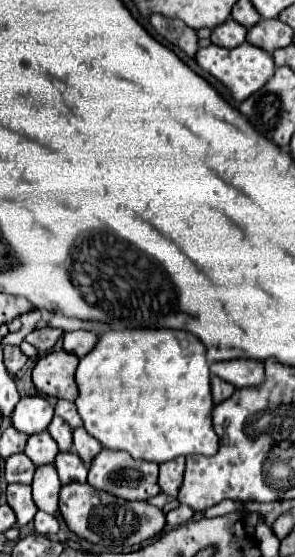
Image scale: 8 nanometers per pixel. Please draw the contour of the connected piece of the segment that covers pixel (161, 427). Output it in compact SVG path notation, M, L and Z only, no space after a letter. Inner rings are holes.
M107 330L95 348L79 362L77 366L77 386L79 386L79 398L75 400L77 412L85 422L85 430L97 438L105 448L111 450L125 450L137 460L151 460L151 462L169 462L175 456L187 456L187 454L203 454L203 456L213 456L219 450L217 444L217 434L211 426L211 410L213 410L213 400L211 400L210 367L205 358L205 348L201 346L199 338L195 338L191 332L185 330Z

